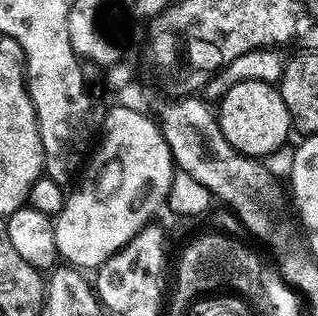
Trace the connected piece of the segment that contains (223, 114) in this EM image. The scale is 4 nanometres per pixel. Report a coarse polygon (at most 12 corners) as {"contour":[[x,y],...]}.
{"contour":[[243,80],[218,102],[220,132],[238,153],[267,157],[292,118],[271,83]]}

